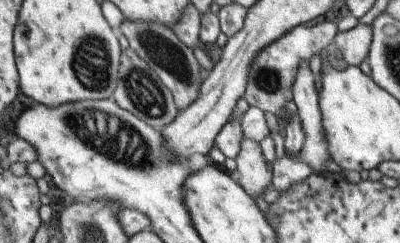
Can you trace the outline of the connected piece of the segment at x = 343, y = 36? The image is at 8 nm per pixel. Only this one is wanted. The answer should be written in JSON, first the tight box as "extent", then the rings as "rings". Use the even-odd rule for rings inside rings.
{"extent":[334,23,372,65],"rings":[[[357,23],[352,29],[339,31],[334,36],[335,46],[341,51],[341,64],[359,65],[367,56],[372,39],[370,25]]]}

